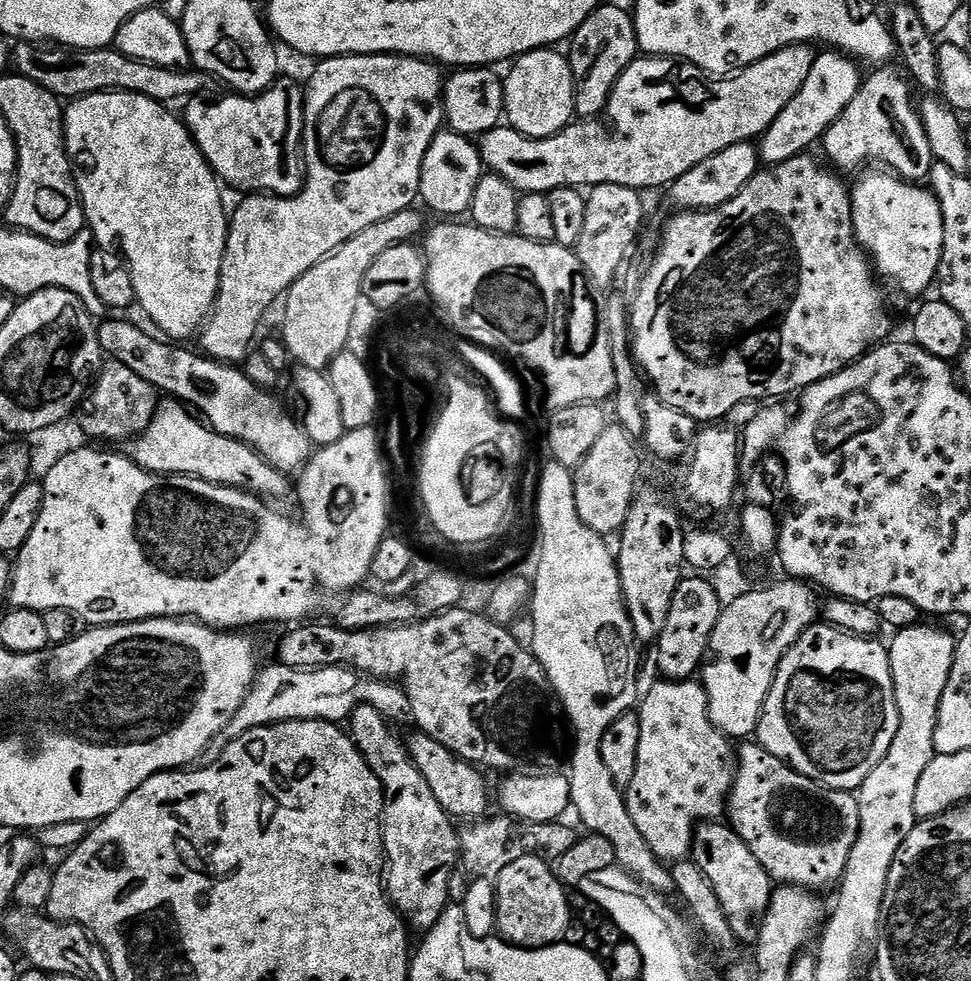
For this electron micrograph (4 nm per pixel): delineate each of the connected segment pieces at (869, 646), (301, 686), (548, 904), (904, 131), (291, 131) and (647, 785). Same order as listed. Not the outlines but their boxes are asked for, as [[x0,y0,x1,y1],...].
[[755,622,898,793],[226,664,391,738],[494,855,566,947],[822,66,934,181],[183,79,304,196],[624,679,737,862]]

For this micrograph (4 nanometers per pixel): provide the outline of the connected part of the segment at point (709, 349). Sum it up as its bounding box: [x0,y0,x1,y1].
[630,154,892,422]

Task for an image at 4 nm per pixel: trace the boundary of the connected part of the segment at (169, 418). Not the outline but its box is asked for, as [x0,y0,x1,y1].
[126,398,290,502]

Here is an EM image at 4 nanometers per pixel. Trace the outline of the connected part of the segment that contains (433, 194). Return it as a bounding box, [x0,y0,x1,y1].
[419,130,486,218]

